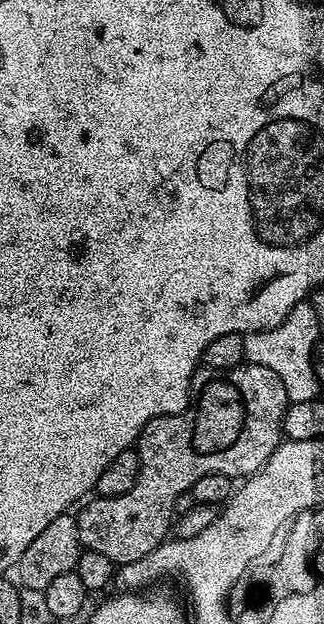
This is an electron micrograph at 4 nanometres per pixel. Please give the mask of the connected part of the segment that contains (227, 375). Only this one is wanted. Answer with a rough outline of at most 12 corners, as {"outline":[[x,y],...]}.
{"outline":[[245,361],[192,375],[152,419],[138,481],[79,508],[117,565],[169,538],[206,473],[247,477],[282,442],[286,389]]}

